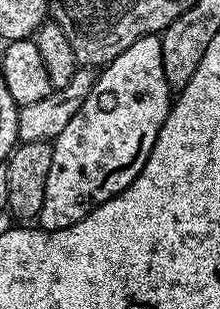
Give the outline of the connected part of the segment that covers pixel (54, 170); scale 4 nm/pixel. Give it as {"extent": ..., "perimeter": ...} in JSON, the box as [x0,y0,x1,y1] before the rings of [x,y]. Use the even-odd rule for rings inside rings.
{"extent":[37,34,173,230],"perimeter":[[[150,34],[137,41],[121,56],[102,67],[89,96],[81,104],[77,116],[65,124],[65,129],[53,139],[53,165],[49,167],[49,181],[45,183],[45,204],[41,204],[37,222],[44,230],[64,230],[77,224],[105,200],[117,196],[145,168],[149,152],[165,124],[173,105],[173,92],[165,80],[161,64],[161,37]]]}

